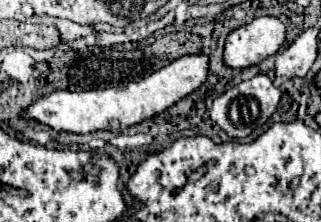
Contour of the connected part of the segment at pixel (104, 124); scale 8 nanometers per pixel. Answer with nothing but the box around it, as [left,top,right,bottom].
[22,54,208,134]

